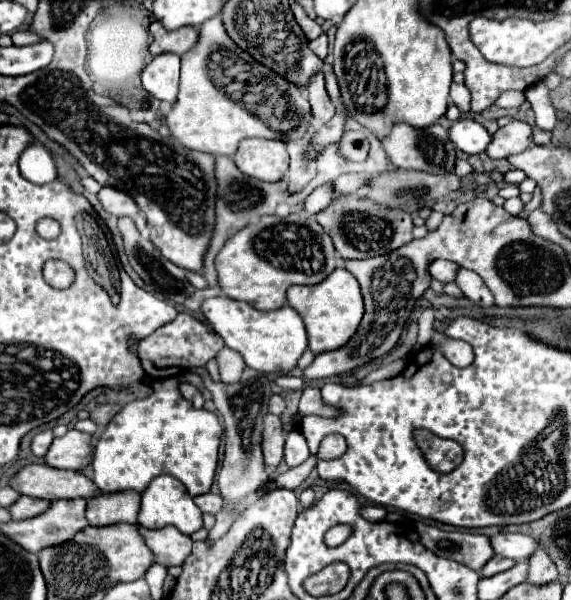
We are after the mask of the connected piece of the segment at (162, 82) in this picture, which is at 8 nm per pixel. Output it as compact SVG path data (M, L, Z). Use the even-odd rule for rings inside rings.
M161 54L143 68L143 88L157 100L175 102L179 92L179 56Z

